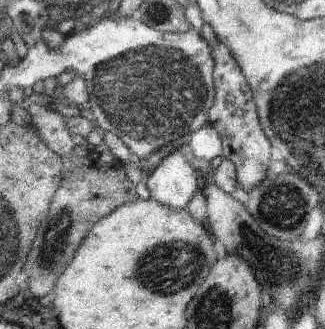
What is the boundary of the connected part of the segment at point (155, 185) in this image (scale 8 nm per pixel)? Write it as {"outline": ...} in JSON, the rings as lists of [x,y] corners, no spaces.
{"outline":[[[178,149],[165,156],[145,182],[151,198],[173,210],[185,210],[196,191],[200,190],[203,177],[195,170],[186,156]]]}

